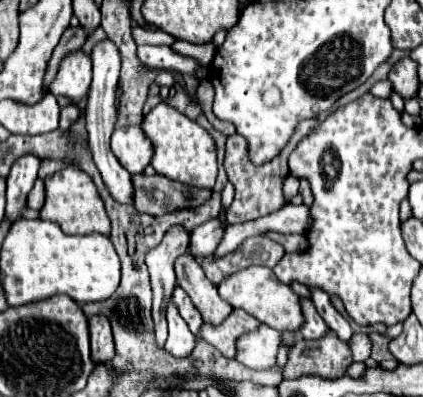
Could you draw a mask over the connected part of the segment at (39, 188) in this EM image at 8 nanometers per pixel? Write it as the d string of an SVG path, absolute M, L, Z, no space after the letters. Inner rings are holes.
M37 179L35 185L33 185L33 189L27 195L27 205L31 209L37 209L39 211L43 207L43 203L45 203L45 187L43 187L43 181Z

